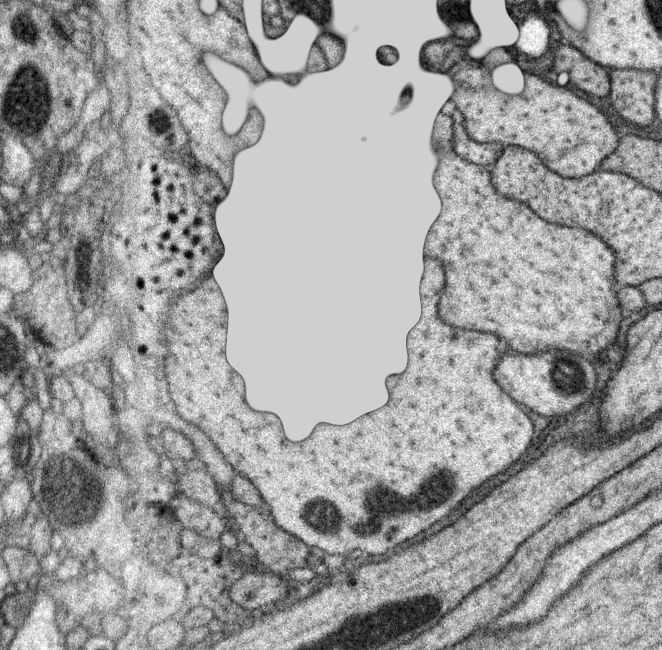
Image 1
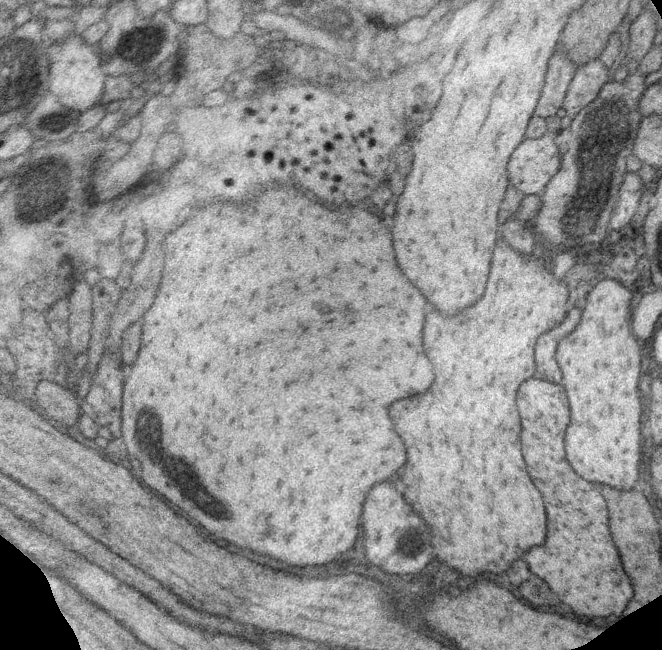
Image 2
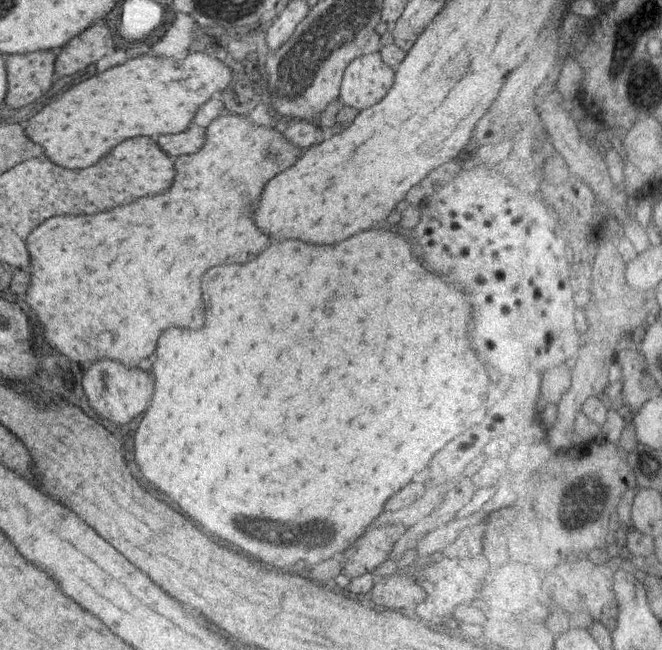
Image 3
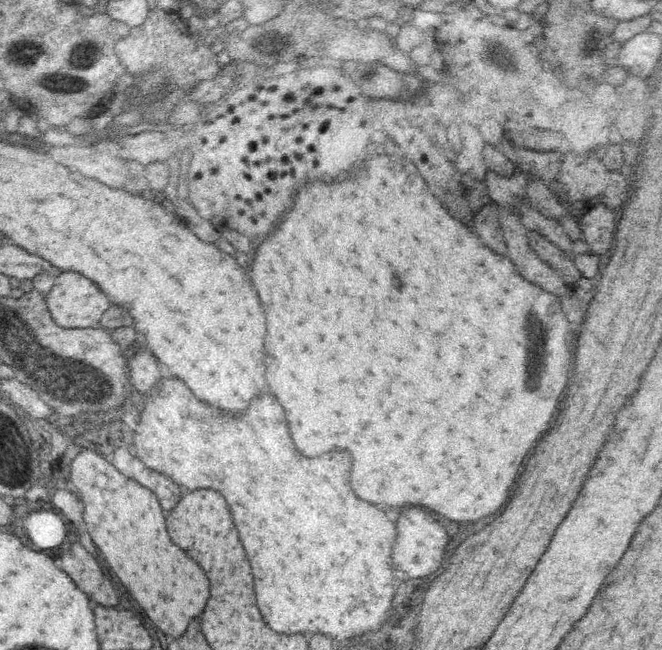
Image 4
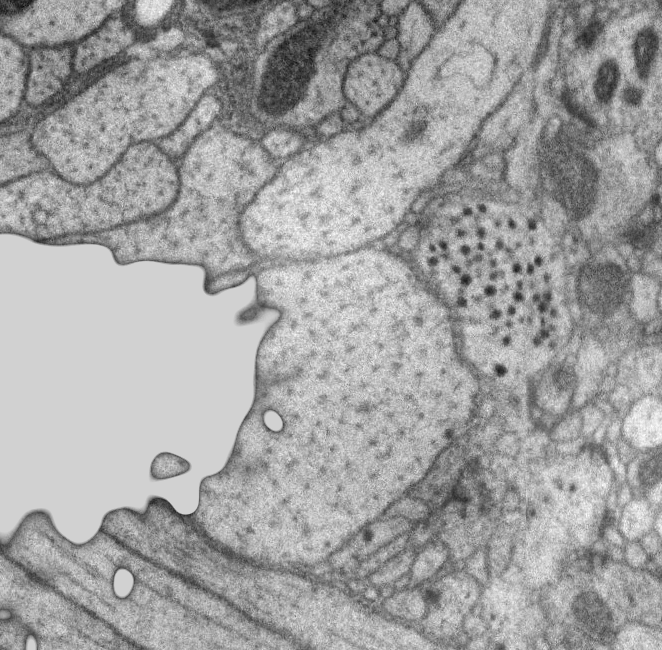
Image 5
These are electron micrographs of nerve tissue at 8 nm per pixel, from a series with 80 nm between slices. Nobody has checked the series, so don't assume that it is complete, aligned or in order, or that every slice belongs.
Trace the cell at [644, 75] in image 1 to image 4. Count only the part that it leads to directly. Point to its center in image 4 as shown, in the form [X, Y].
[116, 631]

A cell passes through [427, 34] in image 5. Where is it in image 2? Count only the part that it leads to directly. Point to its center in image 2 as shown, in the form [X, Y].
[558, 77]

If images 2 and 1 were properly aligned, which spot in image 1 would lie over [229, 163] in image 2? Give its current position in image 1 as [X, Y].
[141, 338]

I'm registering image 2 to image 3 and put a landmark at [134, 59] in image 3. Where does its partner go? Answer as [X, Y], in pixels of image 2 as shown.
[641, 361]

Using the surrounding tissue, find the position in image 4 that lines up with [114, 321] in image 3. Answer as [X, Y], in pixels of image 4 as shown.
[348, 547]

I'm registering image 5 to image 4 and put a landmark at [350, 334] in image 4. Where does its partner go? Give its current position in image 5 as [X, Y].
[317, 343]

